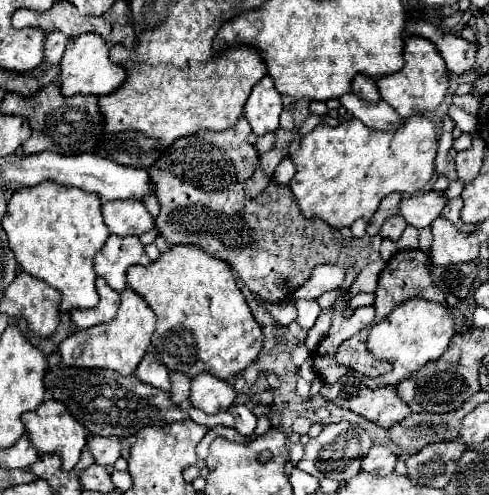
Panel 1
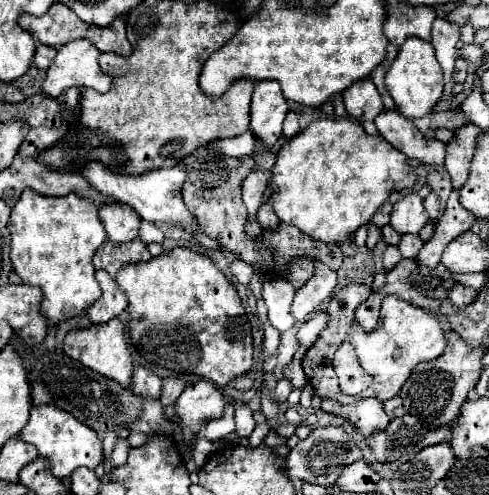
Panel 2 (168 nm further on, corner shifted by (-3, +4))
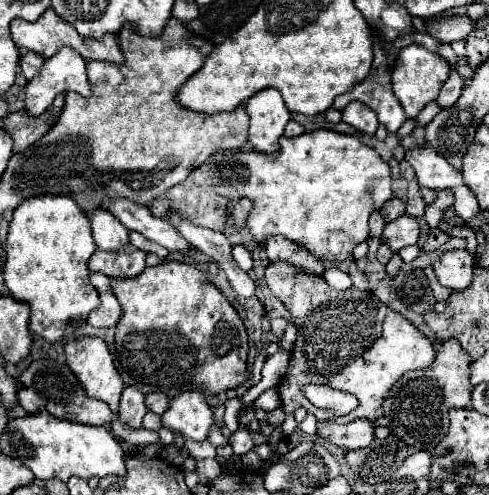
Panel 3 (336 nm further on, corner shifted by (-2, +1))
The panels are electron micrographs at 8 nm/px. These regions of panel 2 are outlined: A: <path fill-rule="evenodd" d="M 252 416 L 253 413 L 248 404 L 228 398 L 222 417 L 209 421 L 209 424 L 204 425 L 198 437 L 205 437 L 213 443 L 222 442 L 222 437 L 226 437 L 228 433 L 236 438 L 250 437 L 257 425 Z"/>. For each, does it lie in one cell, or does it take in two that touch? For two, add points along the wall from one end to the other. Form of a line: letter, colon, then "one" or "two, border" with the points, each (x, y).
A: two, border (234, 401), (233, 418), (234, 434)

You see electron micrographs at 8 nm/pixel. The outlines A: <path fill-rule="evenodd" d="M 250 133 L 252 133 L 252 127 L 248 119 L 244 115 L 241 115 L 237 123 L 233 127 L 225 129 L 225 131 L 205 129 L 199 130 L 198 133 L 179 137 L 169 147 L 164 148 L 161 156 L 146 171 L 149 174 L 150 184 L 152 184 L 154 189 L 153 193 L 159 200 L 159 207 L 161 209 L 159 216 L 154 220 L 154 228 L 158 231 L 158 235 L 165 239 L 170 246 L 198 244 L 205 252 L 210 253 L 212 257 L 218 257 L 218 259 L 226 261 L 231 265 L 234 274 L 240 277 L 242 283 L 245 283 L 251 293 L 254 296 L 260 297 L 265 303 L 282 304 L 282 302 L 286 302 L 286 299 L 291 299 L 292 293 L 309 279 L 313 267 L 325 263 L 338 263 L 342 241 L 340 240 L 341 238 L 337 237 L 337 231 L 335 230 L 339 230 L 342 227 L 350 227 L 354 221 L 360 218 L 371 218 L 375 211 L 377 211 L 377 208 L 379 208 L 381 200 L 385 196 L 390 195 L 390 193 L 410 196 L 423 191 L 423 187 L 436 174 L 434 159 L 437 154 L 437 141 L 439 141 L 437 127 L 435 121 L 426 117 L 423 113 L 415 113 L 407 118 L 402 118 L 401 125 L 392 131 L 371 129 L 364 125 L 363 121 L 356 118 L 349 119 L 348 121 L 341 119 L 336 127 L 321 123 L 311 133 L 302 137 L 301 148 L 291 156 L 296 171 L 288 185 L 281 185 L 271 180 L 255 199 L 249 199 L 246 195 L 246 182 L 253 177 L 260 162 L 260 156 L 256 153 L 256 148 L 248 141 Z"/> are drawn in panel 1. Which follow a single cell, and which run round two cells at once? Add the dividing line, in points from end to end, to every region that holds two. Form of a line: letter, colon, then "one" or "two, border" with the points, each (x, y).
A: two, border (288, 184), (294, 201), (304, 216), (317, 216), (336, 229)

